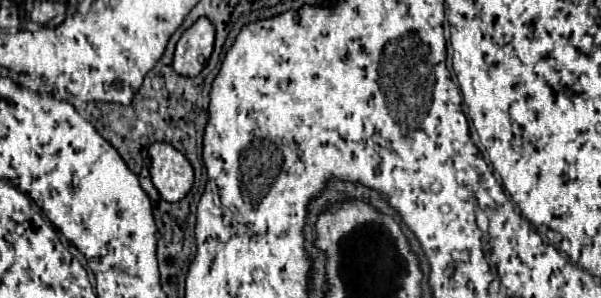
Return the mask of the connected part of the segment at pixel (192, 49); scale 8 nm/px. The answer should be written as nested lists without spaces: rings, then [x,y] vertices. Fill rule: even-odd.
[[[200,17],[192,27],[188,27],[176,43],[174,51],[174,71],[186,77],[196,77],[214,49],[214,25]]]

